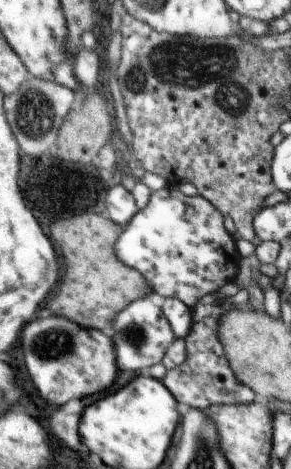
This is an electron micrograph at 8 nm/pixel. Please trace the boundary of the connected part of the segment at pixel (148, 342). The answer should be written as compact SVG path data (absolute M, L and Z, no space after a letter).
M148 296L136 299L126 309L122 309L114 317L109 333L116 347L117 365L122 371L140 371L161 363L162 357L176 338L162 308L154 305Z

